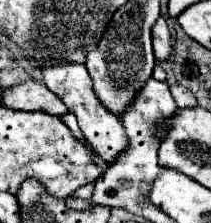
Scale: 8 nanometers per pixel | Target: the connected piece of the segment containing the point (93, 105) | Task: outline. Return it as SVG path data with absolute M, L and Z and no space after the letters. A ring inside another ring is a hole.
M64 64L64 66L52 66L42 70L46 86L66 104L66 108L76 114L78 126L84 134L84 140L92 146L92 150L106 162L112 164L116 158L128 148L128 136L124 132L122 120L104 108L104 104L98 100L98 96L92 90L92 78L86 70L86 66L80 64Z

